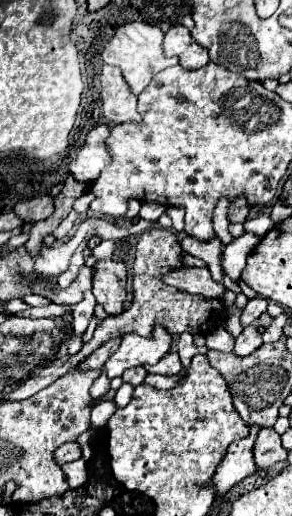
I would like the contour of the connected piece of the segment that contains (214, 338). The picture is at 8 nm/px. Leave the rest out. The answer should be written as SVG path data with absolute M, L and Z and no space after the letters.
M219 326L217 330L213 330L207 336L207 348L215 348L215 350L221 350L221 352L231 352L233 342L235 342L235 338L223 326Z

